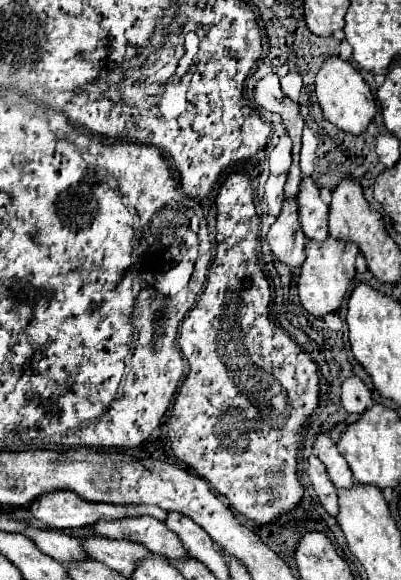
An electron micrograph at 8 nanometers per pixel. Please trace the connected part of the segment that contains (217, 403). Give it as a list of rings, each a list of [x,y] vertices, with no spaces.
[[[231,173],[221,183],[215,205],[215,259],[209,267],[201,299],[181,323],[179,347],[189,363],[189,373],[181,383],[167,421],[169,441],[173,455],[207,479],[213,491],[225,495],[237,513],[255,523],[271,525],[297,509],[303,499],[303,485],[297,477],[297,451],[301,445],[301,429],[319,405],[319,375],[311,357],[269,317],[271,287],[257,259],[261,227],[249,175]]]

